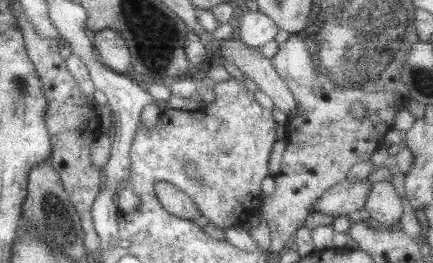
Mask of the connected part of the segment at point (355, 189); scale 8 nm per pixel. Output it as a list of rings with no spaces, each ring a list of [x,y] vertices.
[[[365,179],[338,182],[319,196],[312,206],[312,212],[320,212],[332,218],[345,214],[355,216],[357,211],[364,208],[370,184]]]

